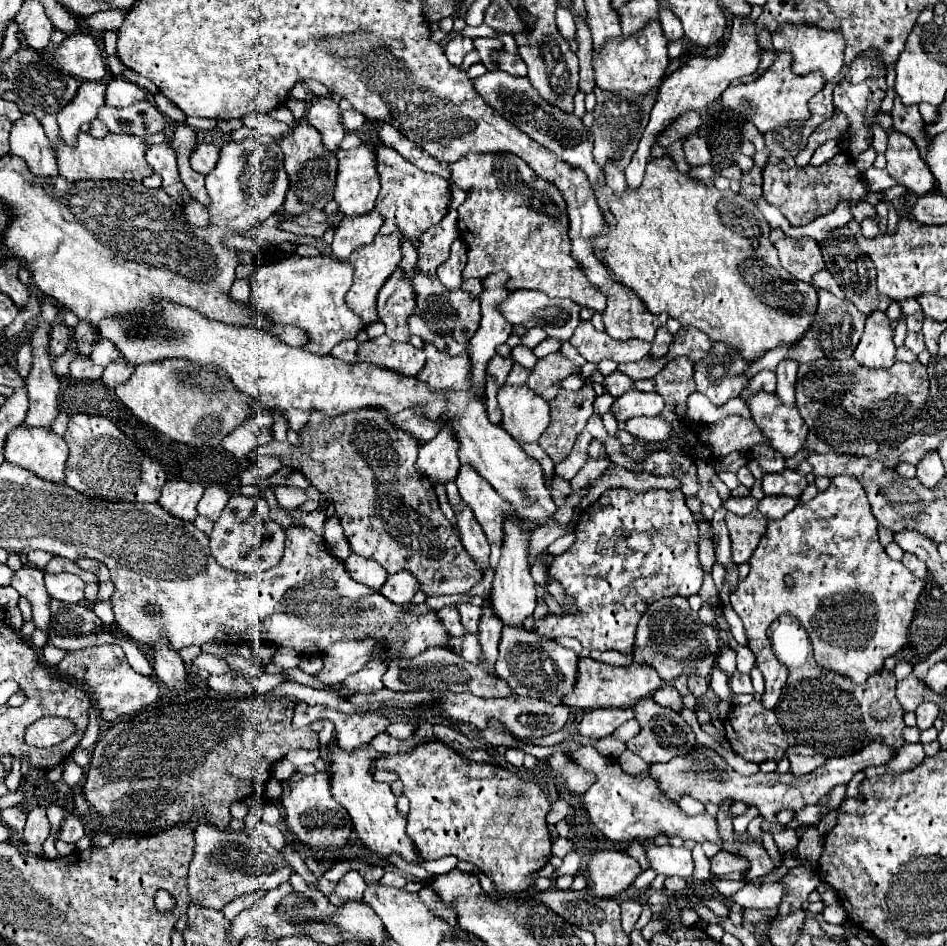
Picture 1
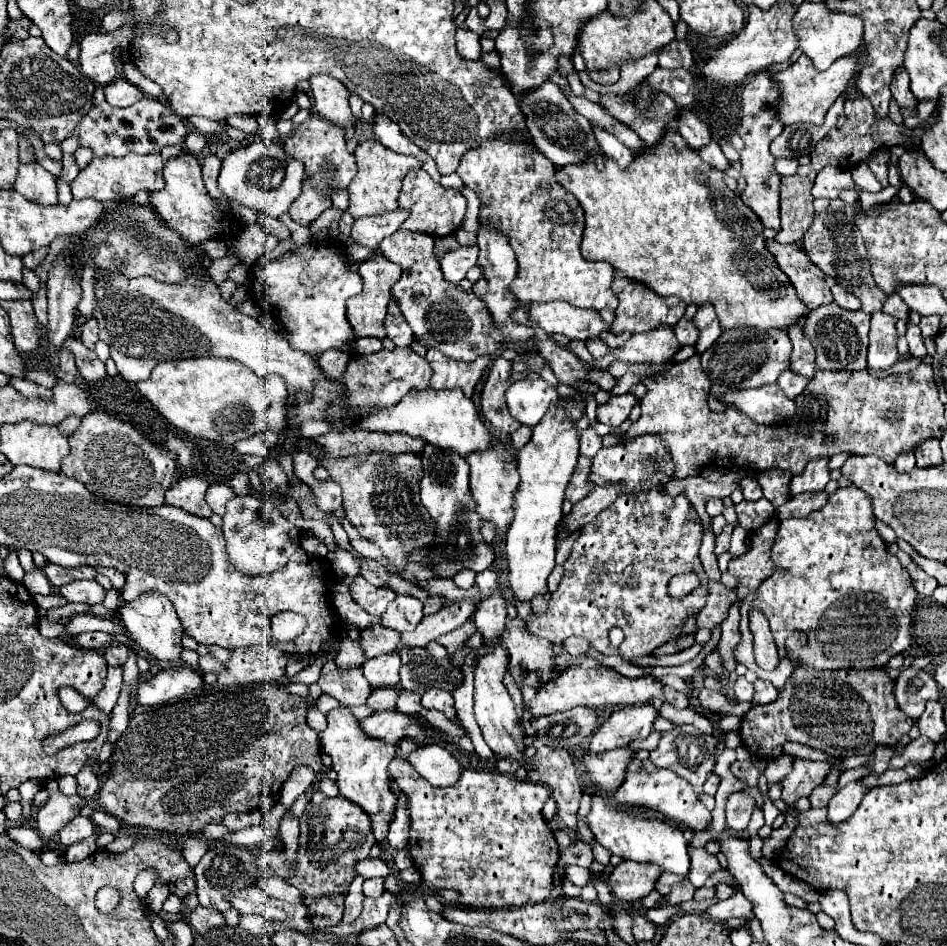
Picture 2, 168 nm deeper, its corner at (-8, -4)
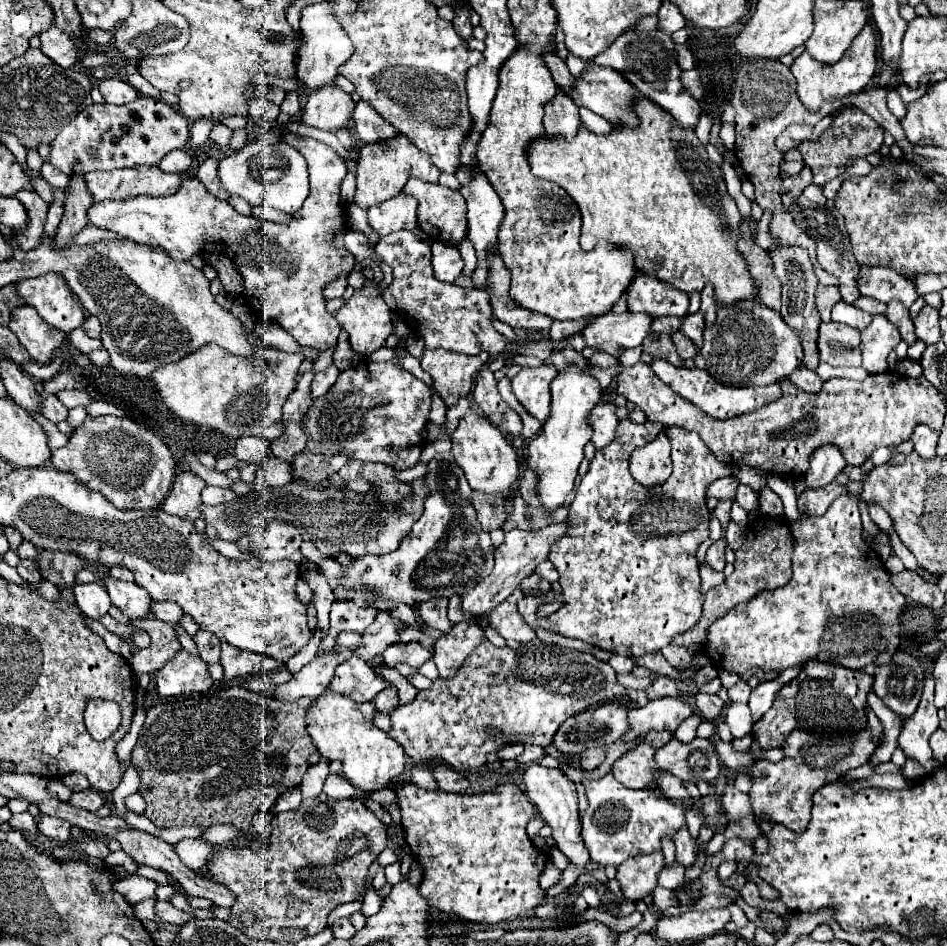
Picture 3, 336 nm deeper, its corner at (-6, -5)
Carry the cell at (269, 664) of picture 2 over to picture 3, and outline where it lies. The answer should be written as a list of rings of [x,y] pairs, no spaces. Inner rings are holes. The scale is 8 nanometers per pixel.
[[[221,642],[221,664],[225,668],[227,678],[257,674],[257,672],[269,674],[277,666],[281,666],[275,658],[255,654],[255,652],[247,652],[247,650],[239,650],[239,648],[235,648],[227,642]]]

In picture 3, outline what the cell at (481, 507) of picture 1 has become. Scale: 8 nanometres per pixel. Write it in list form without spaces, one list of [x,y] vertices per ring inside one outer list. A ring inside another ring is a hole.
[[[469,410],[461,420],[457,430],[453,432],[453,460],[463,468],[469,486],[473,490],[485,492],[485,494],[509,494],[511,486],[517,482],[517,474],[519,474],[519,462],[517,462],[517,454],[511,448],[511,444],[505,440],[505,436],[501,434],[501,430],[497,426],[491,426],[491,422],[487,422],[487,418],[483,418],[483,414],[479,414],[477,410]]]

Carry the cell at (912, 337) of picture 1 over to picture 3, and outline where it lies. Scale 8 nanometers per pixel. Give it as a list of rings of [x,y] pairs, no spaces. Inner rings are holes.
[[[889,302],[889,304],[887,304],[887,314],[885,314],[885,318],[897,326],[897,330],[901,332],[901,338],[903,338],[909,346],[917,340],[917,338],[915,338],[913,320],[911,320],[911,316],[909,316],[909,310],[907,310],[901,302]]]

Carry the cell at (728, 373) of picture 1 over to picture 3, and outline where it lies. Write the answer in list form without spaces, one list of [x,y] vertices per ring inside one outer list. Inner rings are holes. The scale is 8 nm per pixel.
[[[743,300],[743,302],[737,302],[735,306],[719,306],[715,326],[705,330],[701,356],[707,362],[707,372],[715,380],[719,380],[721,384],[727,384],[727,386],[767,386],[767,384],[779,380],[781,376],[791,374],[801,364],[803,350],[801,350],[799,334],[795,334],[795,330],[791,330],[791,326],[787,326],[787,322],[783,322],[779,312],[767,308],[759,300]]]

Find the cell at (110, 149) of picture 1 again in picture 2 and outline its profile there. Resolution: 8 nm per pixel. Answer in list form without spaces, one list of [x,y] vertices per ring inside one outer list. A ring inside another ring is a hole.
[[[129,153],[125,157],[93,157],[93,161],[81,169],[81,173],[71,181],[73,199],[97,199],[97,201],[117,201],[121,197],[133,197],[141,189],[159,191],[165,185],[163,179],[163,157],[161,153],[137,155]]]

